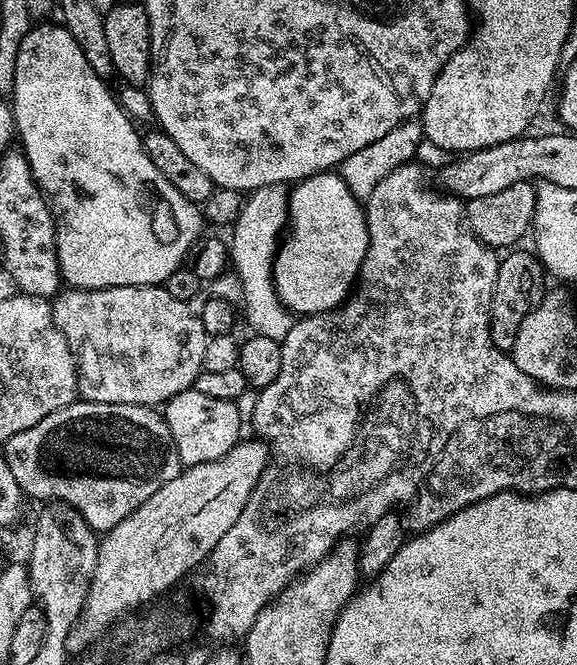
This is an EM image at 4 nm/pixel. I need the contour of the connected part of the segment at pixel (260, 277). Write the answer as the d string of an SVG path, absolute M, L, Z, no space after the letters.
M271 184L270 186L262 186L261 188L256 188L254 191L247 193L243 197L243 204L240 207L240 213L233 223L230 225L230 231L232 231L232 240L230 239L230 264L234 269L236 267L236 272L234 272L235 279L240 281L240 292L242 297L244 296L244 312L242 308L242 316L248 319L248 324L252 327L251 331L258 336L265 336L266 338L274 338L275 340L284 340L288 331L292 329L294 323L293 313L289 312L283 304L280 303L279 298L276 297L276 287L272 281L272 263L276 257L276 249L279 248L281 239L288 227L288 193L290 191L289 185L287 184Z

